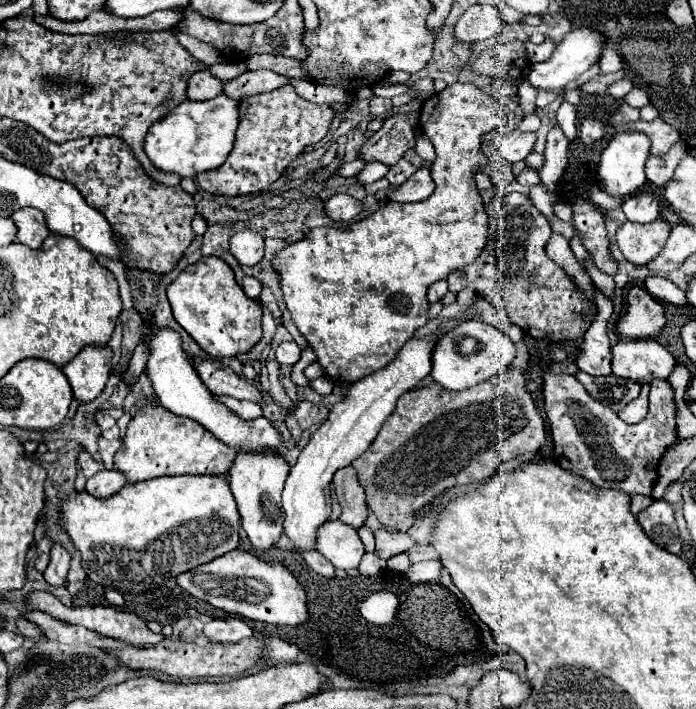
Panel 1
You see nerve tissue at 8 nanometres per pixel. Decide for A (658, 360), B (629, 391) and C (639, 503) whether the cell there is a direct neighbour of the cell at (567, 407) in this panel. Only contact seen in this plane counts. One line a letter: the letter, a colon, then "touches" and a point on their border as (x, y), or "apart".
A: touches (657, 378)
B: touches (592, 396)
C: touches (639, 494)

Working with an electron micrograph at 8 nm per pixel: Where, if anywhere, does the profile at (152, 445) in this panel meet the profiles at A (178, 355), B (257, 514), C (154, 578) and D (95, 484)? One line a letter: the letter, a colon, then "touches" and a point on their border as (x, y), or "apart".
A: touches (198, 423)
B: touches (232, 464)
C: touches (177, 475)
D: touches (121, 474)

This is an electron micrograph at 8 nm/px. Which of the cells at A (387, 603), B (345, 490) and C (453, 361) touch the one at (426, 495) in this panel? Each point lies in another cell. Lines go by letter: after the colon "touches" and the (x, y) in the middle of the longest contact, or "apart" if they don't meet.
A: apart
B: touches (360, 484)
C: touches (470, 386)

